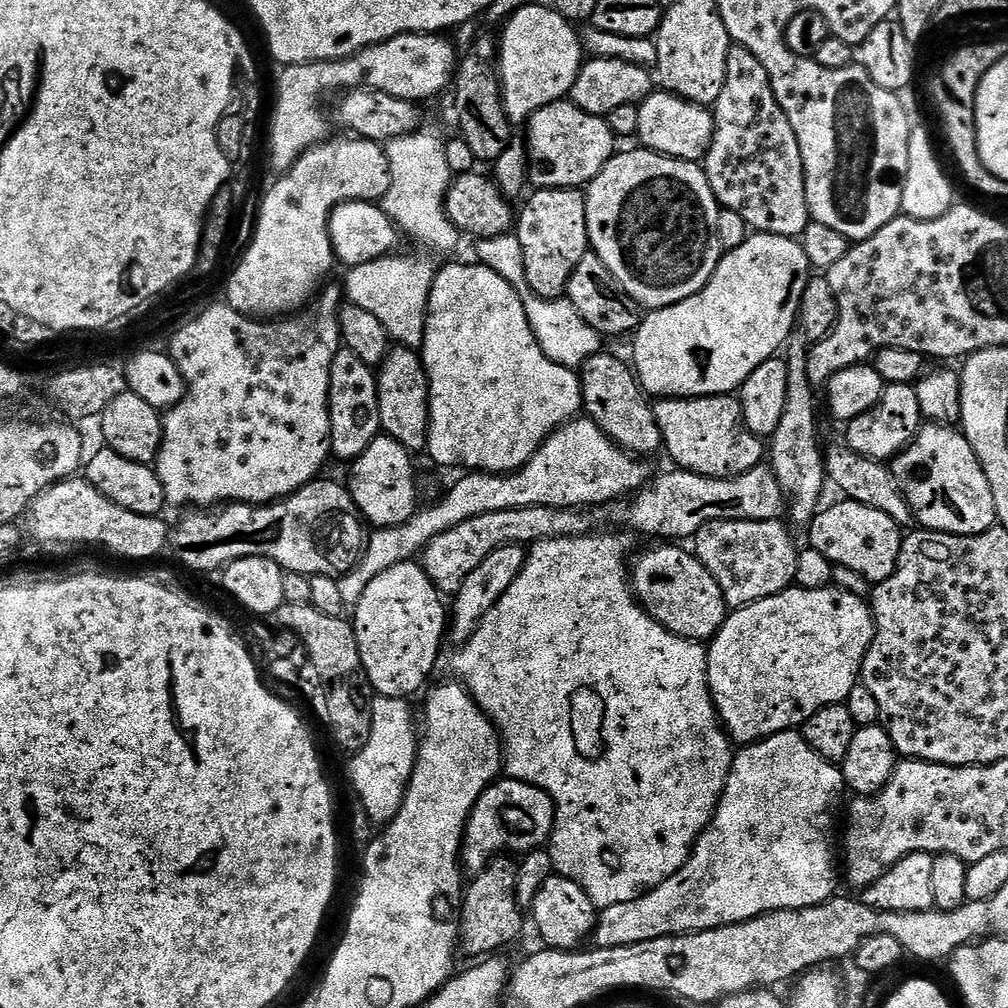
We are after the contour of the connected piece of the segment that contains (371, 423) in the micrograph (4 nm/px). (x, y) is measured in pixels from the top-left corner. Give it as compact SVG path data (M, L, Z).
M341 346L334 354L334 362L330 362L330 390L328 391L328 413L330 414L330 438L332 439L331 455L345 462L359 458L374 442L376 436L381 435L380 407L378 406L378 386L376 385L377 373L373 365L362 362L354 350Z

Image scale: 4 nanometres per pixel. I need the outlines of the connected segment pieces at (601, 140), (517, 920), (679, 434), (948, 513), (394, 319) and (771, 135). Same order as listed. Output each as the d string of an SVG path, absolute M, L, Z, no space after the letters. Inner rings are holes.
M567 99L542 106L542 110L526 121L527 128L526 151L530 161L530 180L533 185L536 183L537 189L583 189L618 151L618 138L610 130L607 119L592 116Z
M501 854L471 877L460 906L460 948L476 956L472 958L491 957L523 934L526 916L518 902L519 873L519 863L511 855Z
M735 395L660 398L652 409L660 427L663 451L668 451L677 469L725 480L754 470L765 459L765 441L745 426L742 406Z
M925 423L915 440L891 461L890 467L921 529L977 536L997 523L990 482L963 431L946 424Z
M400 255L383 256L357 268L348 268L348 278L342 283L342 292L347 303L362 306L362 310L374 314L374 318L386 326L389 337L397 345L416 350L424 343L428 299L437 269L416 256Z
M739 46L729 48L726 58L726 86L722 86L722 94L716 99L714 115L714 138L710 150L704 156L702 167L721 209L729 208L734 210L734 214L742 214L749 229L756 232L793 238L803 236L810 217L802 150L798 146L794 126L790 126L790 118L786 118L782 106L778 106L778 98L774 98L770 78L766 70L762 70L762 62L758 62L758 58L750 54L750 50Z

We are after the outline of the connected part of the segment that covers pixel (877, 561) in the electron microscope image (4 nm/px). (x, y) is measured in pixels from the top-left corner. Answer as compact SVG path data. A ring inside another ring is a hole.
M847 498L839 502L841 504L832 504L828 509L825 507L817 511L807 529L807 543L818 550L818 554L826 554L832 565L854 570L870 582L890 578L890 574L894 574L900 553L901 525L896 524L890 514L874 510L874 506L862 506Z

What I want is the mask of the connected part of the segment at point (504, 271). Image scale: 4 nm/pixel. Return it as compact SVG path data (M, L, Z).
M515 234L495 236L485 240L477 239L475 244L475 259L490 270L494 270L494 274L506 278L506 282L510 282L510 286L514 286L518 298L522 298L522 306L526 310L530 330L534 330L534 338L538 338L538 346L542 346L546 358L559 364L579 366L594 354L602 351L600 332L594 330L594 326L590 326L590 322L586 322L586 318L582 318L582 314L578 314L578 310L569 300L566 298L547 300L534 294L530 282L526 282L526 258L522 258L522 242Z

